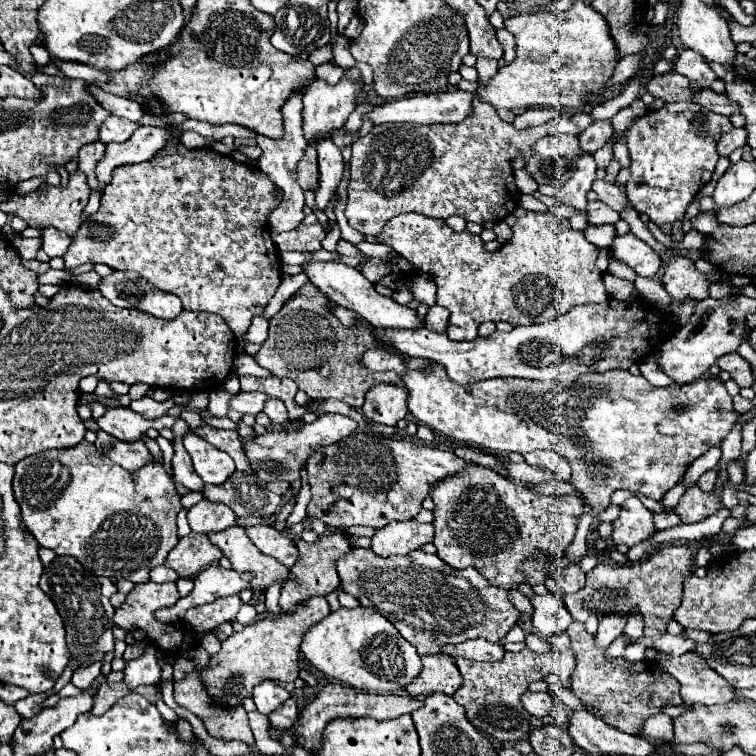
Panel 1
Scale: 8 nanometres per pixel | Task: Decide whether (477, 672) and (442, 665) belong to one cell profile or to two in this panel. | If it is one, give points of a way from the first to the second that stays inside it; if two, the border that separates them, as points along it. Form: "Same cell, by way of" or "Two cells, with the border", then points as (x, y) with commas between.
Two cells, with the border (453, 695), (462, 686), (463, 683), (462, 676), (460, 675), (460, 672), (458, 671), (458, 666), (455, 662), (455, 658)

